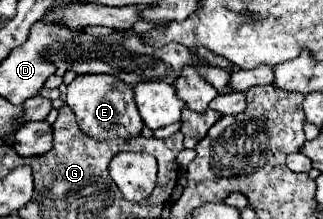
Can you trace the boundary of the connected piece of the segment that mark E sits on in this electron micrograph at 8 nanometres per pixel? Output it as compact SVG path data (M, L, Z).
M108 74L78 76L74 82L68 84L66 104L72 108L82 132L94 140L110 140L110 138L126 140L142 134L144 124L132 96L132 86L124 84L116 76L108 76Z

